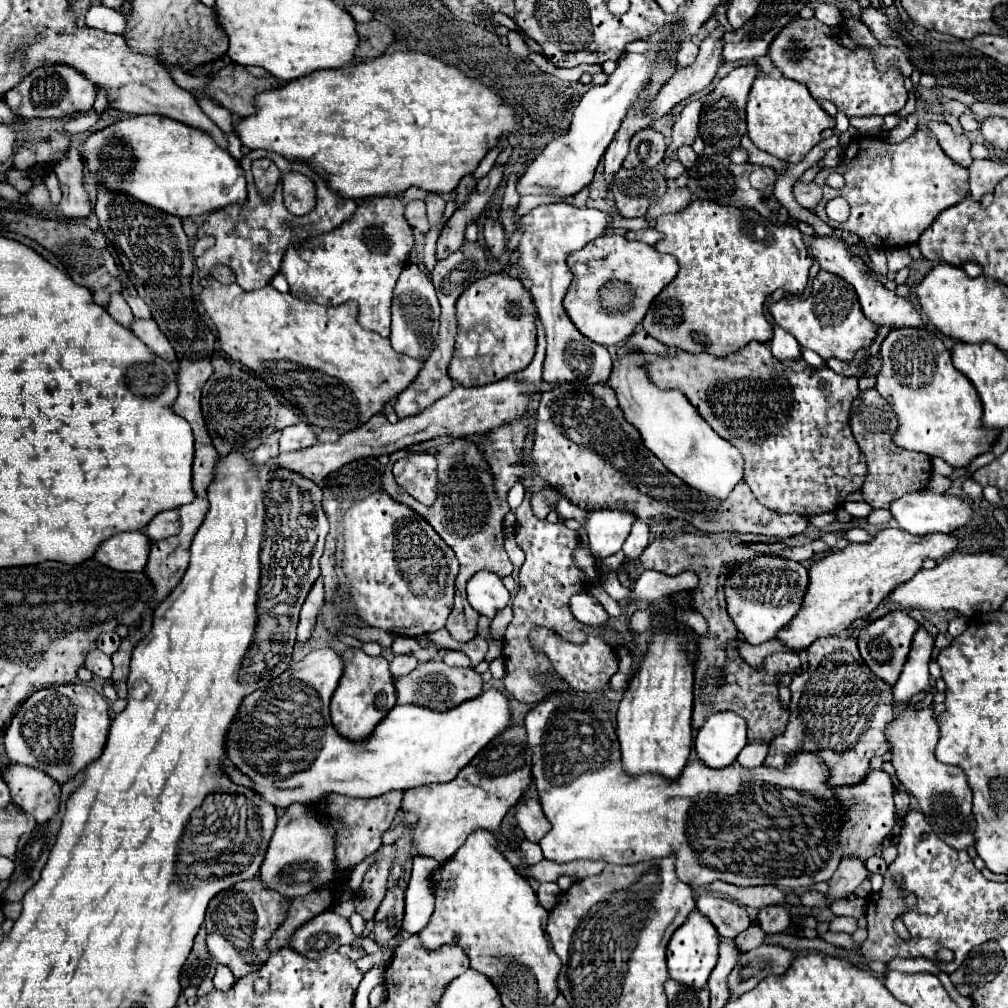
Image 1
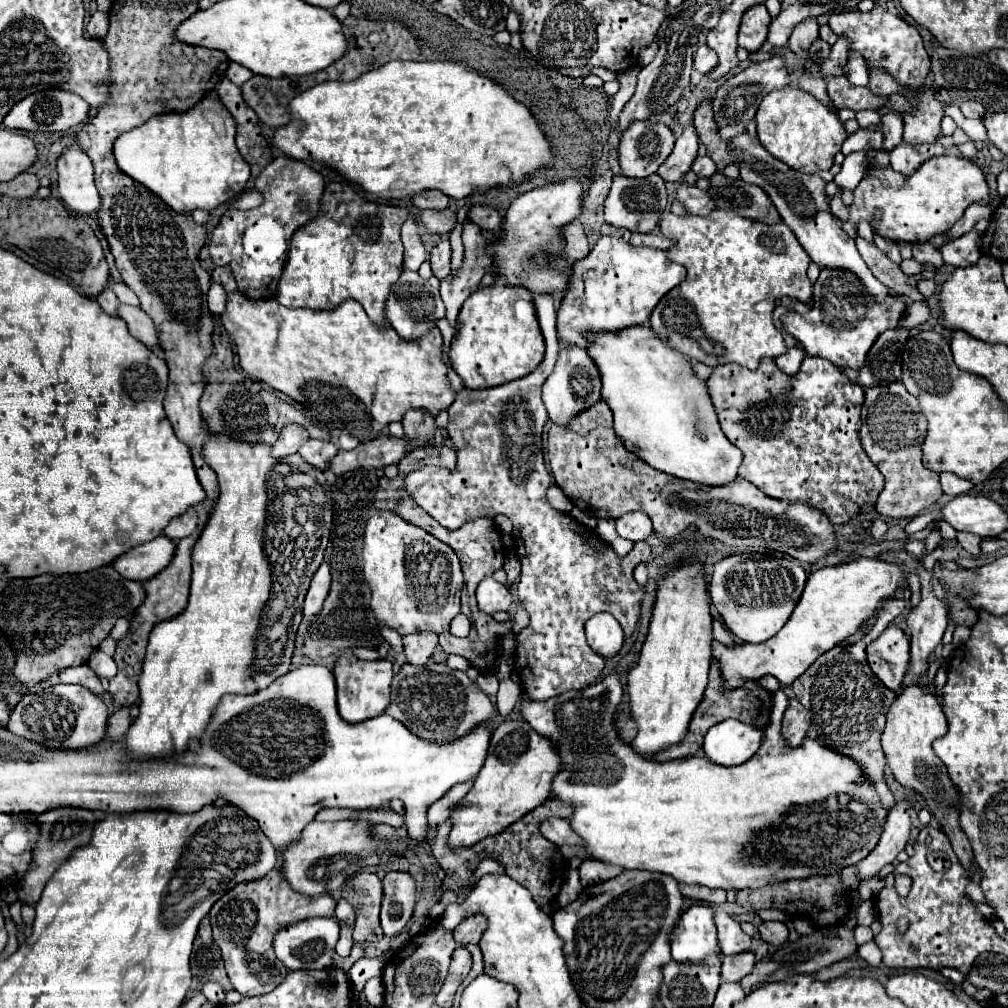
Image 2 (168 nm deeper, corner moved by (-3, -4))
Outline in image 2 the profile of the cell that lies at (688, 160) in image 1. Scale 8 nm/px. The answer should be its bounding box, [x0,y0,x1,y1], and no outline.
[691,156,717,178]

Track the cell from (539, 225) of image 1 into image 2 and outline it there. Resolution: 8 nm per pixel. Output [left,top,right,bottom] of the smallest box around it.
[543,346,601,426]

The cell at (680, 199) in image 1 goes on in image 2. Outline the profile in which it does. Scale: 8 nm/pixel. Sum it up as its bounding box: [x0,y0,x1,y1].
[675,182,715,216]

